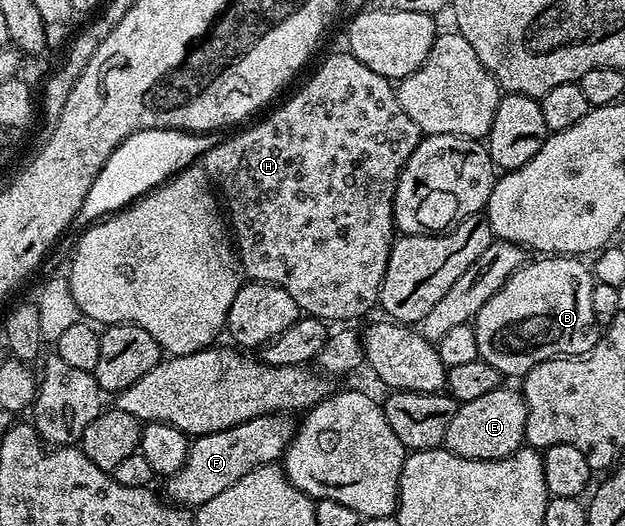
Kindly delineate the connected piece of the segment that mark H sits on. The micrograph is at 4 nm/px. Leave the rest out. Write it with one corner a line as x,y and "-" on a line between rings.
350,52
343,53
330,55
309,76
308,83
289,102
282,103
269,118
262,119
257,126
252,126
249,130
234,135
233,138
225,137
202,157
202,169
207,174
209,183
222,195
226,218
234,235
234,250
243,273
257,282
269,282
272,286
280,286
286,292
290,292
290,296
294,296
294,300
305,315
322,318
329,324
344,324
347,323
344,322
347,318
360,318
363,314
370,313
372,309
374,311
377,309
382,280
386,276
386,264
394,241
392,220
394,192
406,160
410,160
414,148
422,137
418,124
414,124
414,120
410,120
410,116
402,112
402,104
398,104
396,86
389,79
378,76
378,72
370,72
370,68
366,68
366,64
362,64
362,60
358,60

